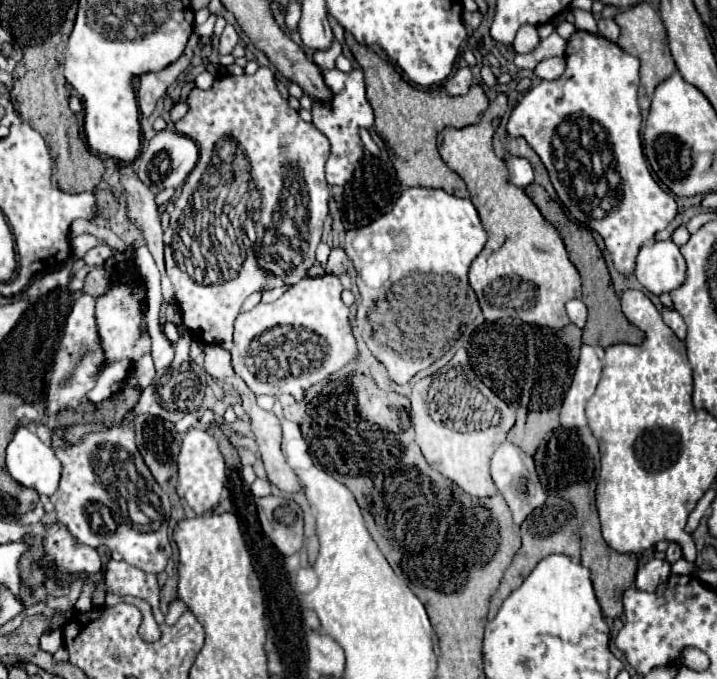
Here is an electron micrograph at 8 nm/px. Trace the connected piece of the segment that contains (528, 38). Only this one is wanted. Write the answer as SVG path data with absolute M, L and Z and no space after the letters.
M525 24L525 26L521 26L517 30L517 36L513 40L513 48L515 48L517 54L527 52L527 50L533 50L537 44L539 44L539 34L537 34L537 28L535 26Z

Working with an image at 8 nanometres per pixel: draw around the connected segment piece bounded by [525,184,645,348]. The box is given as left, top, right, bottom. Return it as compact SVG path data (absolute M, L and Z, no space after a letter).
M539 184L527 186L527 188L525 188L525 194L535 202L535 206L537 206L539 212L543 214L543 218L545 218L547 222L551 222L551 224L557 228L557 232L559 232L559 236L563 238L565 248L567 248L567 252L569 252L569 260L575 264L575 268L577 268L579 274L581 274L581 280L583 280L583 298L581 298L581 300L583 300L583 302L587 304L587 308L589 308L589 318L587 318L587 324L585 324L585 328L583 328L583 344L593 344L593 346L599 344L599 346L603 346L603 348L607 348L607 346L611 346L611 344L641 344L643 338L645 338L645 334L643 334L639 328L635 328L635 326L623 316L619 298L617 298L617 294L615 294L615 290L613 290L613 286L611 286L611 276L609 276L607 264L605 264L603 254L601 254L597 242L593 240L591 232L589 232L587 228L577 226L575 222L571 222L571 220L565 216L563 208L561 208L555 200L551 200L549 194L547 194Z

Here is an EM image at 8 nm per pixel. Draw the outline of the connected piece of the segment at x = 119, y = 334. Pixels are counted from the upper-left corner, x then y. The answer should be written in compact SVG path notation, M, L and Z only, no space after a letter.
M125 268L119 274L111 276L111 286L105 294L97 298L95 306L95 324L97 324L97 336L103 348L103 364L101 368L107 368L115 362L129 360L135 364L141 356L151 352L151 336L149 330L141 328L141 322L147 316L147 302L145 302L145 288L141 286L141 278L137 270Z

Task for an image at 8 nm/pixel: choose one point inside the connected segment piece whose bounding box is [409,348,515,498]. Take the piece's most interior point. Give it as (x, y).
(458, 421)

